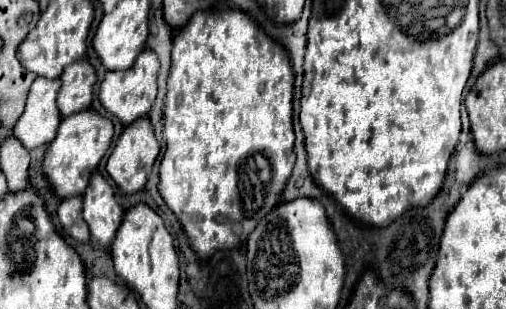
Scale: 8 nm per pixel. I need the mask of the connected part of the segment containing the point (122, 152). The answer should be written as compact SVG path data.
M143 117L139 123L125 127L119 135L107 161L107 173L123 193L135 193L145 187L147 175L151 173L157 155L159 143L155 139L151 121Z

